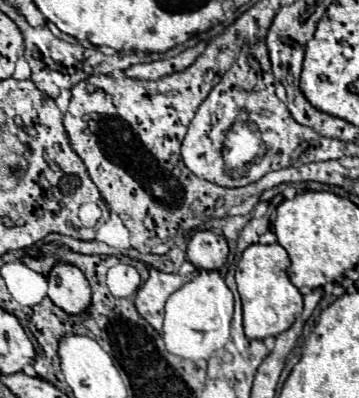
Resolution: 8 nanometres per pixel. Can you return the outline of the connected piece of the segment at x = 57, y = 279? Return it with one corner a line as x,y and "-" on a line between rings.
58,261
48,273
48,297
70,315
82,313
90,305
90,285
78,267

